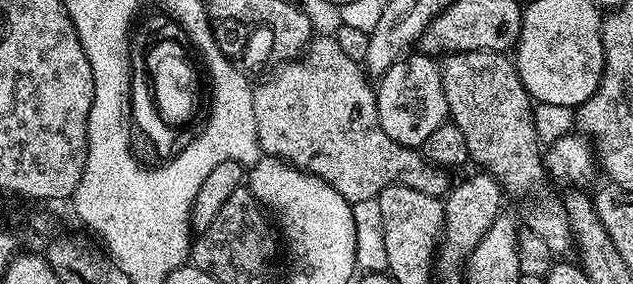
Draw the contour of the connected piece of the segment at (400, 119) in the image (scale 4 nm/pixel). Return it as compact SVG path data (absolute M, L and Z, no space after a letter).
M405 55L385 75L379 76L375 92L382 129L390 133L390 137L398 141L398 145L423 148L426 137L430 137L430 133L434 133L434 129L438 129L438 125L442 125L449 118L440 68L431 55Z

